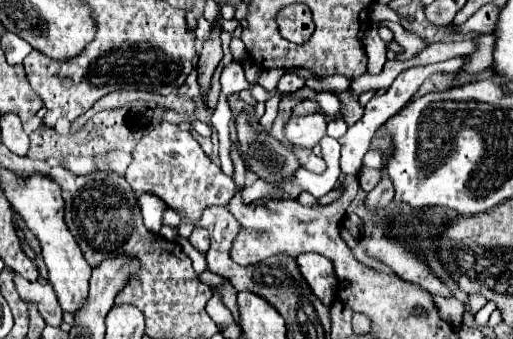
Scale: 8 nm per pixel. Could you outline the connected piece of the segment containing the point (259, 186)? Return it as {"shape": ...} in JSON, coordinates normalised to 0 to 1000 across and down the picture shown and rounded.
{"shape":[[[501,528],[493,546],[485,546],[485,552],[474,558],[474,593],[481,593],[478,605],[489,605],[493,593],[505,587],[505,575],[513,575],[513,563],[532,563],[532,558],[540,558],[540,552],[544,552],[544,546],[536,546],[536,540],[520,540],[520,534]]]}

